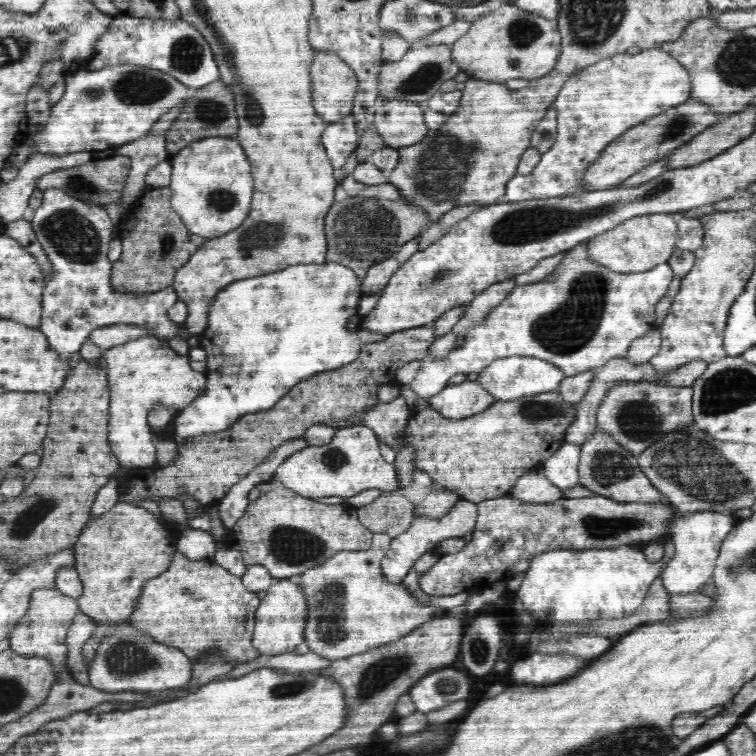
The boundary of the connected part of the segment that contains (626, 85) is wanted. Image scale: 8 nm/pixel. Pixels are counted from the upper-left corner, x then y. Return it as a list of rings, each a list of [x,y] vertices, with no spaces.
[[[661,47],[646,49],[637,54],[622,52],[600,59],[584,67],[577,75],[572,75],[554,100],[557,111],[557,138],[555,144],[543,154],[539,164],[530,174],[514,175],[507,184],[503,202],[552,198],[567,194],[582,193],[582,174],[586,166],[596,162],[602,150],[613,140],[621,137],[634,126],[641,125],[650,118],[658,117],[675,106],[684,105],[691,98],[691,80],[689,70],[682,63],[663,51]]]

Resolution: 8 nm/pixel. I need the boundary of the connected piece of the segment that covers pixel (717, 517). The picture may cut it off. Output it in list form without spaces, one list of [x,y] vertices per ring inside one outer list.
[[[692,511],[686,514],[675,512],[667,526],[667,534],[674,541],[676,551],[661,573],[662,583],[669,597],[676,596],[676,594],[702,594],[700,590],[704,588],[704,585],[708,585],[714,580],[716,559],[718,558],[722,541],[736,523],[733,516],[718,513],[718,511]]]

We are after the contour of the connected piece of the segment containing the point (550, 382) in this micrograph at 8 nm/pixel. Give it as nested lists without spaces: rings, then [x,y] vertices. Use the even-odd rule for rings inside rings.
[[[510,356],[500,358],[486,369],[481,370],[476,381],[490,393],[494,394],[494,400],[509,401],[510,399],[525,397],[526,395],[540,394],[557,391],[559,382],[566,377],[558,367],[534,357]]]

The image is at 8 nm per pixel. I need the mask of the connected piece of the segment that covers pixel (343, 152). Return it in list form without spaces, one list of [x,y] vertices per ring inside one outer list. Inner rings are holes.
[[[352,114],[343,120],[328,124],[322,133],[322,142],[332,167],[342,168],[346,159],[359,145],[358,129]]]

